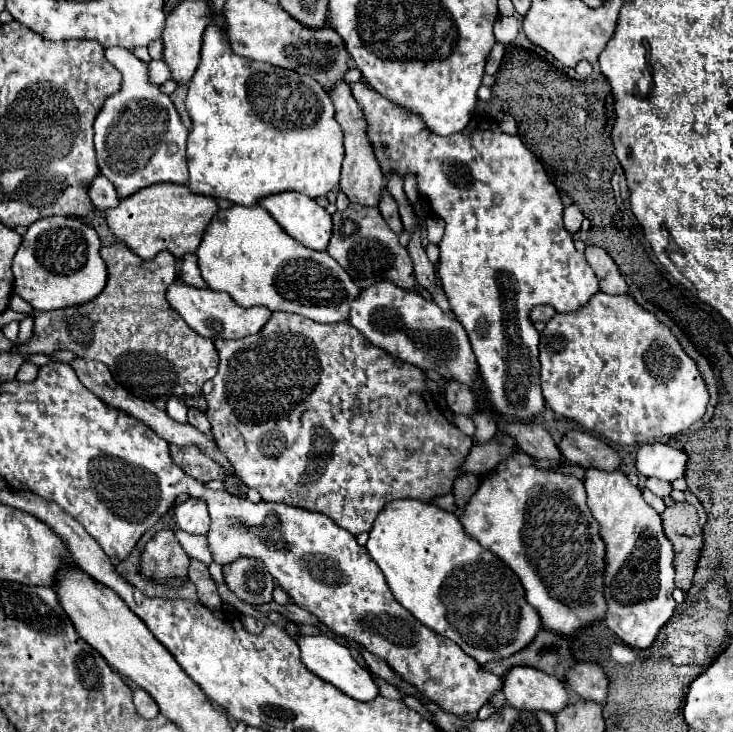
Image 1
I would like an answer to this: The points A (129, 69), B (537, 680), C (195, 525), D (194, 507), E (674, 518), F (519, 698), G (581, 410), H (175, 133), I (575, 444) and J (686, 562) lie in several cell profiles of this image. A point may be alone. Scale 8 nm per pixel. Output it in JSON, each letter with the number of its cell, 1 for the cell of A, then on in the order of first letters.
{"A":1,"B":2,"C":3,"D":3,"E":4,"F":2,"G":5,"H":1,"I":6,"J":4}

